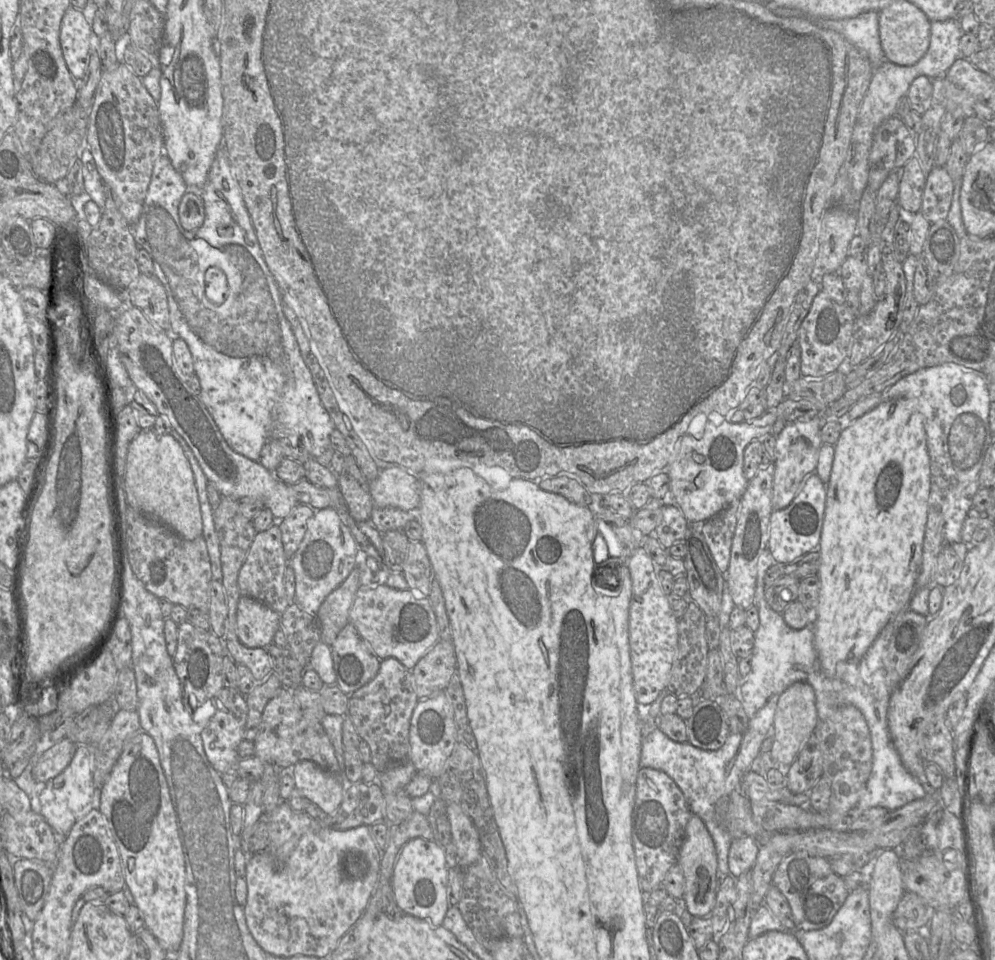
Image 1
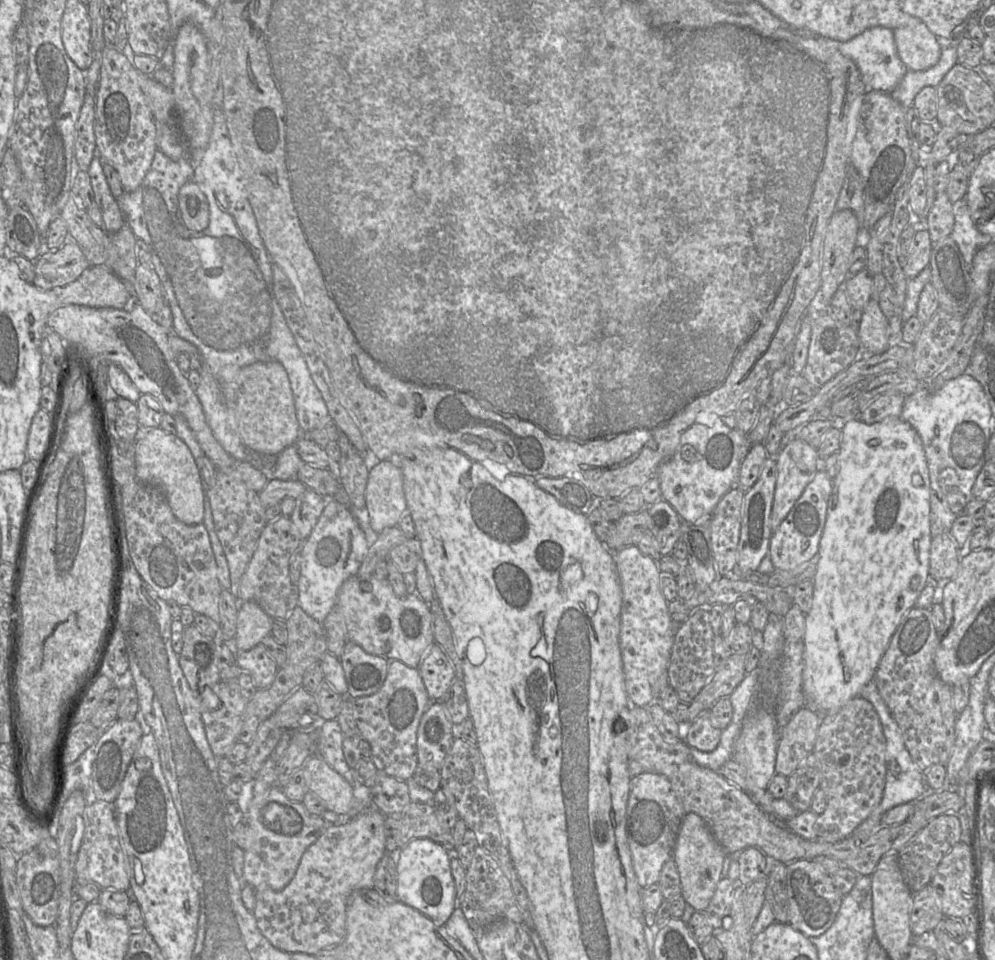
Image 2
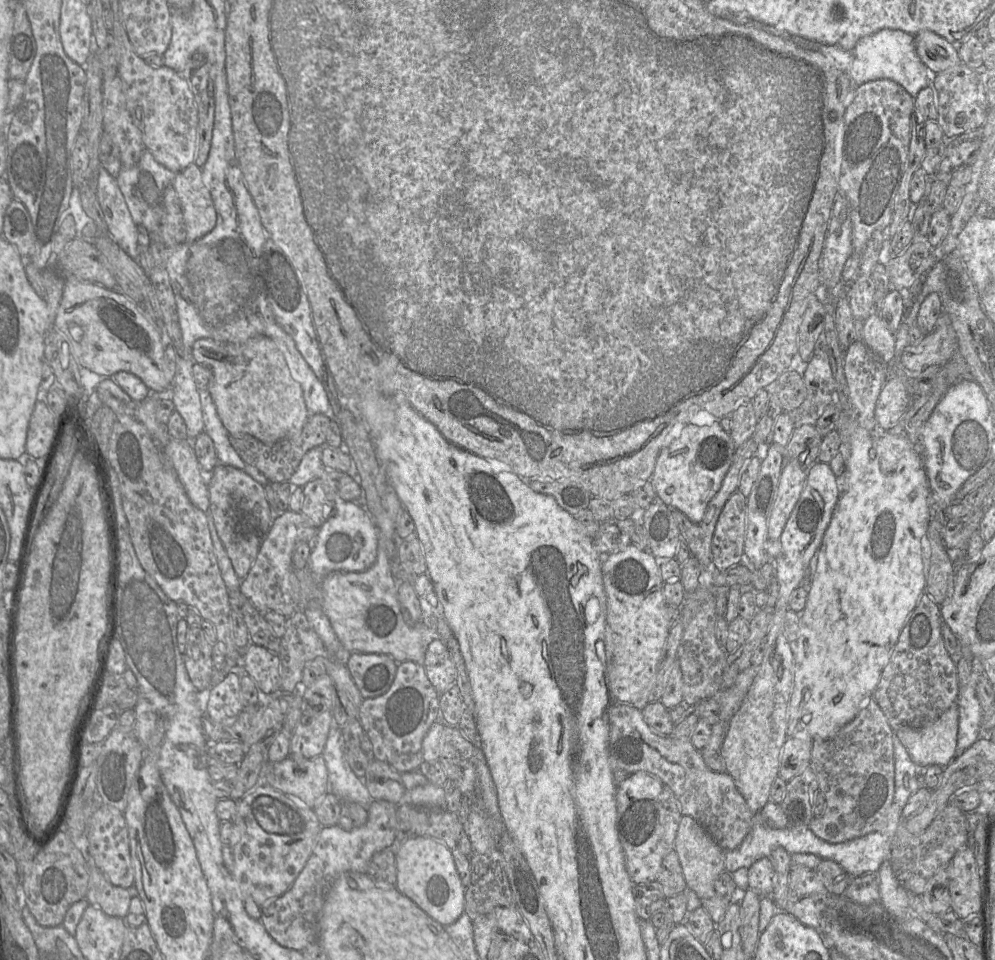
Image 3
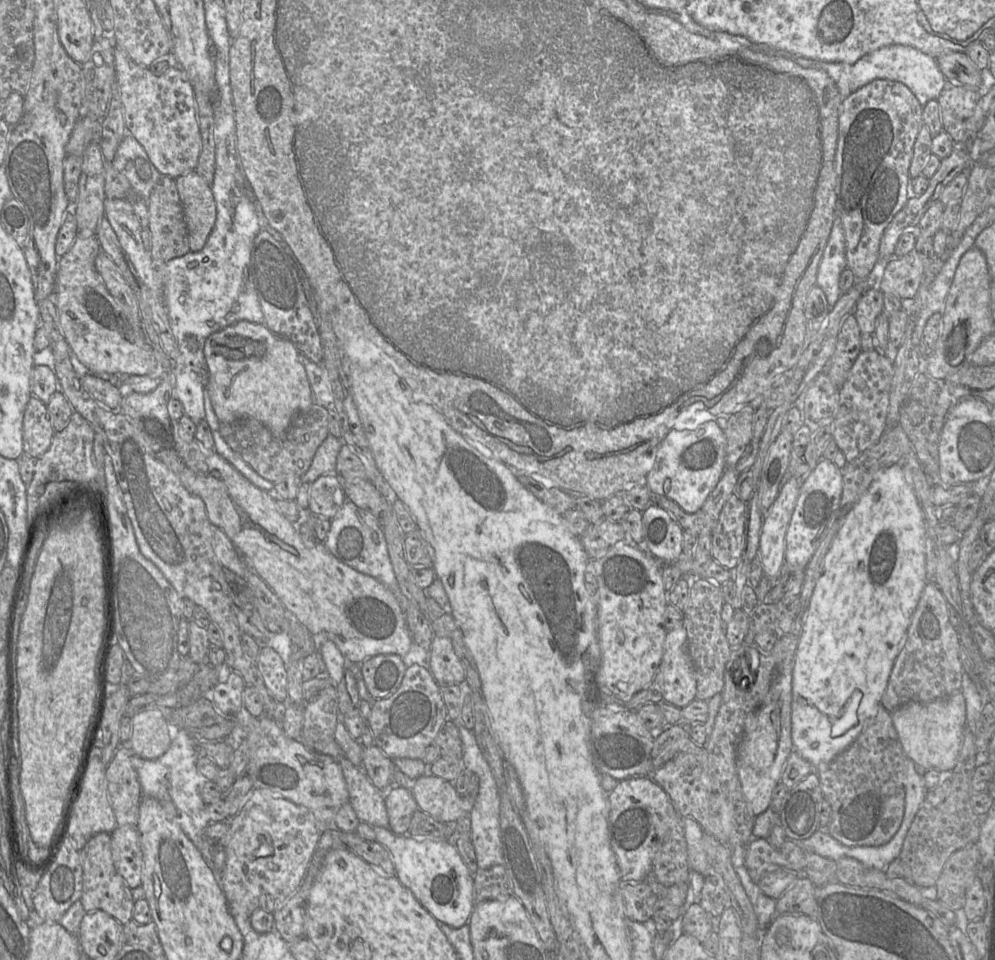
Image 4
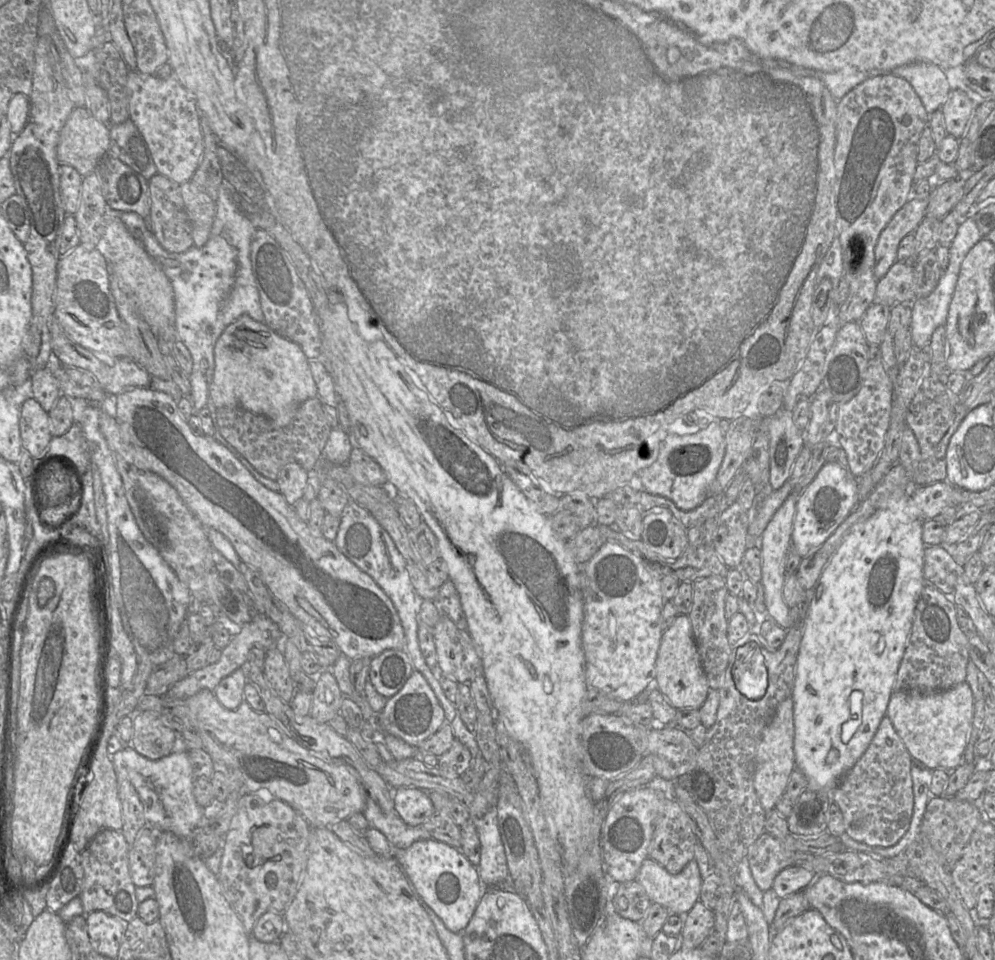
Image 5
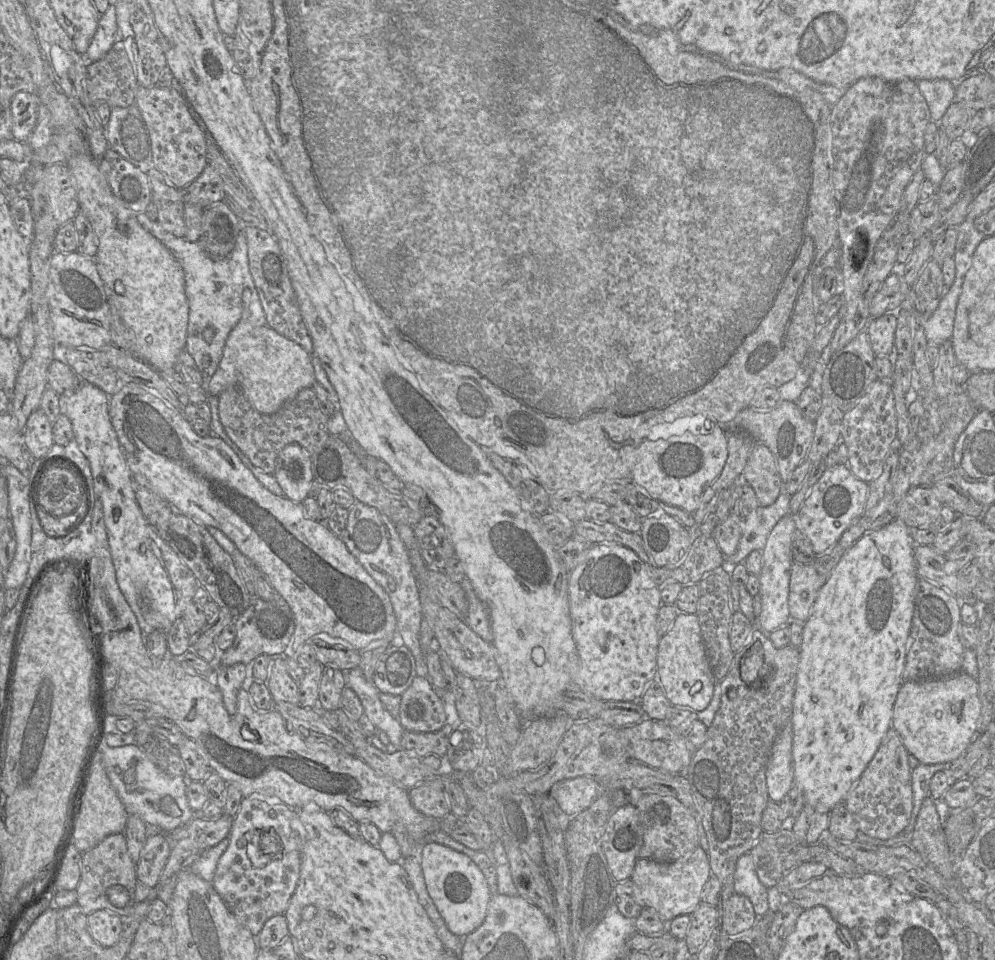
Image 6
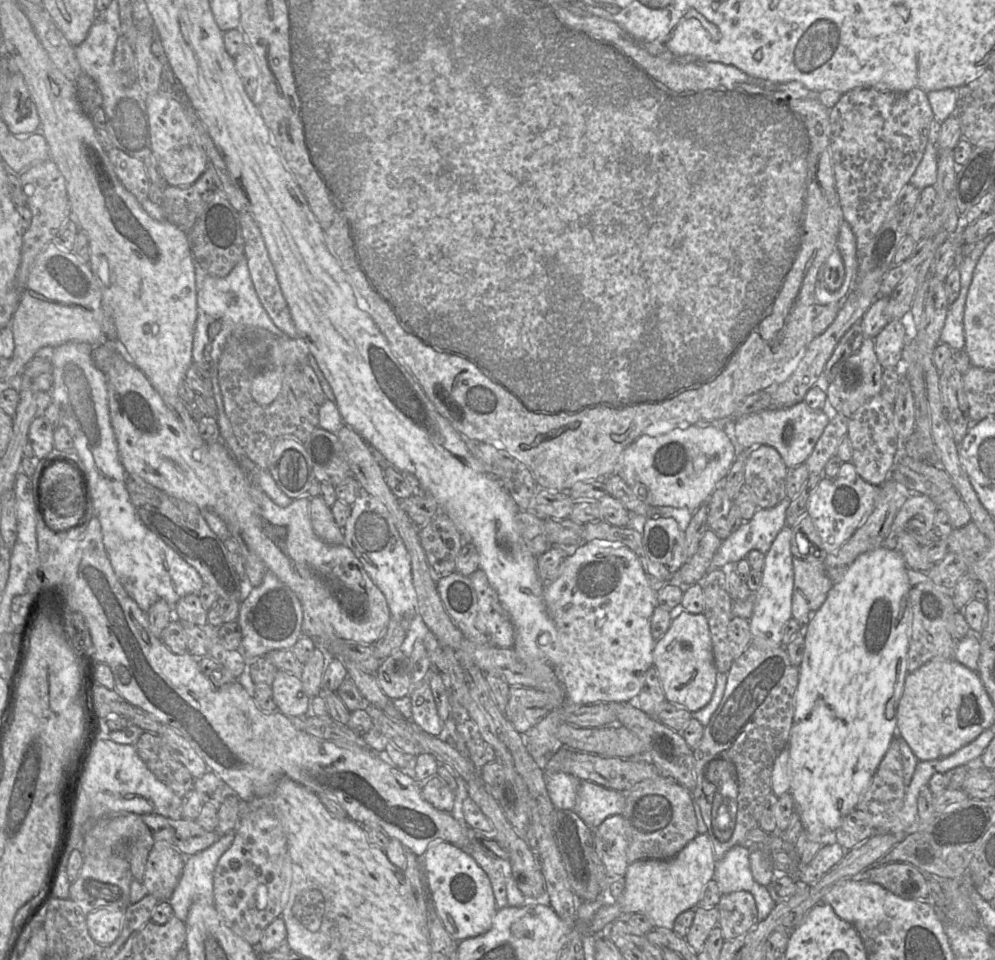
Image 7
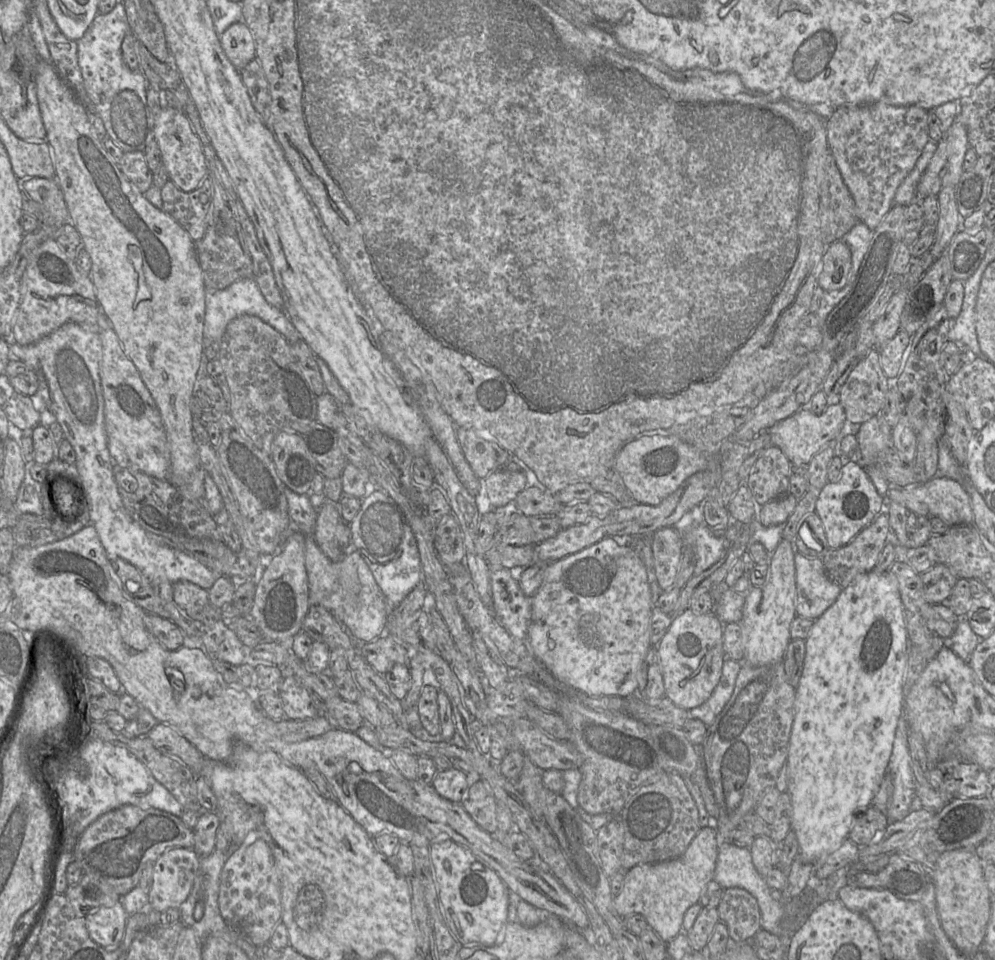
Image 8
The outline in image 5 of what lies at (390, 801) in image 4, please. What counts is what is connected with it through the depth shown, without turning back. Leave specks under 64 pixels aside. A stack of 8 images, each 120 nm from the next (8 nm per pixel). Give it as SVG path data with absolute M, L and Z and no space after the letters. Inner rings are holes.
M399 787L393 799L394 810L410 826L422 825L435 814L428 793L417 787Z

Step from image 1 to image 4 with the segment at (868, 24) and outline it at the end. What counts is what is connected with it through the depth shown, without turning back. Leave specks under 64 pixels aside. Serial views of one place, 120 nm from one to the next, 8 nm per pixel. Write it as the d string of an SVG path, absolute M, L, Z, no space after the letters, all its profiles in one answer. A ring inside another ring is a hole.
M905 44L882 47L863 56L857 62L848 64L834 62L821 64L821 68L834 80L843 100L861 87L875 80L890 80L904 84L916 97L922 107L930 100L937 100L946 83L936 62L936 57Z

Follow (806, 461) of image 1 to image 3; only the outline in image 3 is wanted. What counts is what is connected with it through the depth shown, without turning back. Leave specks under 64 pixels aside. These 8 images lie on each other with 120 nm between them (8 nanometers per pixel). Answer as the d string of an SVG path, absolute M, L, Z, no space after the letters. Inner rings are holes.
M786 462L782 468L764 541L765 551L771 561L780 552L780 536L803 490L806 475L806 469L798 463Z

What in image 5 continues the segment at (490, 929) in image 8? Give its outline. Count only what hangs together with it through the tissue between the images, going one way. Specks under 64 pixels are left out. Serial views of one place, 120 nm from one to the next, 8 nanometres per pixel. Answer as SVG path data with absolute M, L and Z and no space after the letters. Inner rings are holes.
M428 838L418 840L409 847L393 849L392 856L403 869L414 892L454 933L463 933L480 898L489 889L478 871L463 852L447 843Z

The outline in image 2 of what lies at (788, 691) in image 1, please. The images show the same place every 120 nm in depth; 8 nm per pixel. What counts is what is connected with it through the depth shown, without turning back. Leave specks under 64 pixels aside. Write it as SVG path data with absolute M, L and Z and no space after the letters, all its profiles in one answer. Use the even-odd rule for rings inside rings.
M801 707L785 725L777 743L775 772L788 777L812 753L821 715Z

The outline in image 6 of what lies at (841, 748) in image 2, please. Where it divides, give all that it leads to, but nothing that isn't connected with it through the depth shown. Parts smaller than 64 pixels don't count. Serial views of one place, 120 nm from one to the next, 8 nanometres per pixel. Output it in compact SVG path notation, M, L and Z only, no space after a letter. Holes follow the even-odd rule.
M892 727L886 732L859 779L846 794L843 804L852 814L859 831L873 838L890 839L908 825L913 809L911 770L908 752Z

